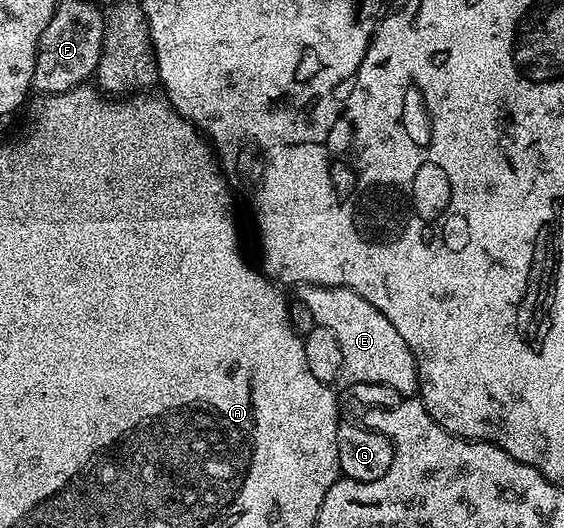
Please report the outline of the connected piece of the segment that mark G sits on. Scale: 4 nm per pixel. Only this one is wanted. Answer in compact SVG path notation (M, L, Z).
M353 383L344 390L345 393L340 397L337 431L337 456L340 457L341 474L347 479L358 480L361 483L379 480L391 468L394 444L389 436L362 424L360 416L371 409L390 410L399 403L402 395L390 386L372 383Z

